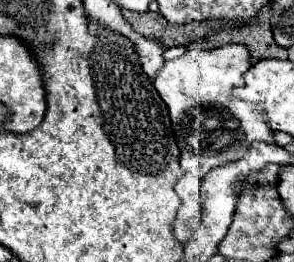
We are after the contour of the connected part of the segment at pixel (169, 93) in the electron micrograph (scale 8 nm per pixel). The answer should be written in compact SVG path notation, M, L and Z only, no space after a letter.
M195 42L189 45L183 56L165 62L155 76L155 90L169 108L175 140L181 150L179 162L181 168L185 168L185 174L177 180L175 192L187 210L201 210L201 182L215 166L243 158L251 142L275 144L263 110L259 112L247 102L231 96L235 86L243 86L243 74L249 66L249 52L239 44L203 50Z

